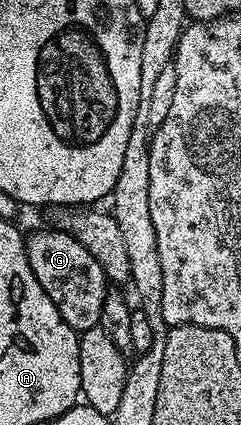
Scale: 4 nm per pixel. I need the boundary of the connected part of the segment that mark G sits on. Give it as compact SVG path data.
M59 229L36 231L24 240L26 257L38 285L46 289L46 297L54 301L58 313L77 331L83 333L92 327L99 327L102 317L102 301L106 301L110 281L105 277L102 265L72 235Z

